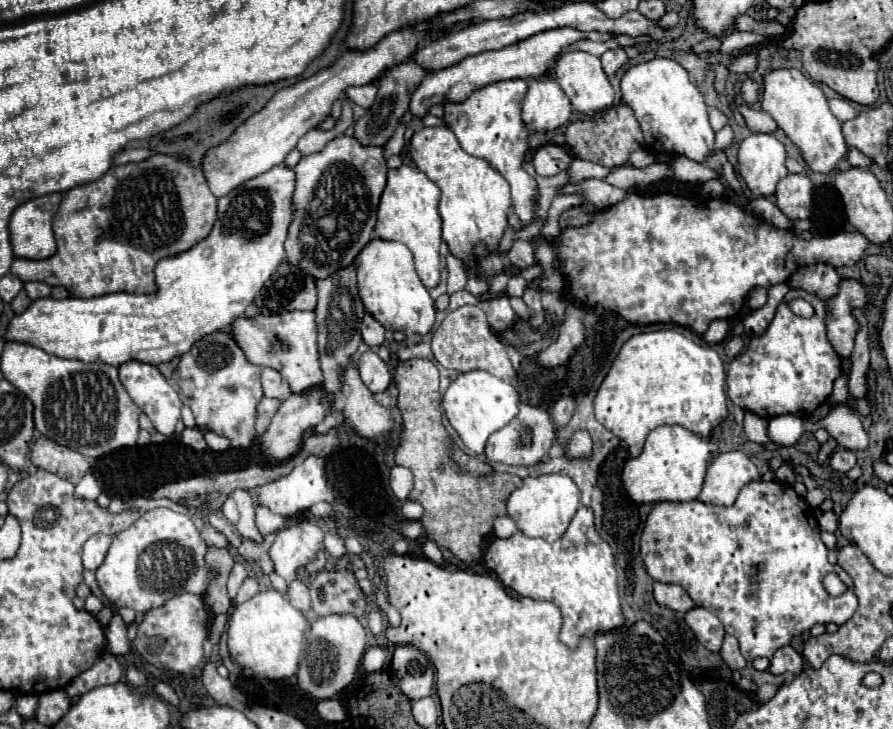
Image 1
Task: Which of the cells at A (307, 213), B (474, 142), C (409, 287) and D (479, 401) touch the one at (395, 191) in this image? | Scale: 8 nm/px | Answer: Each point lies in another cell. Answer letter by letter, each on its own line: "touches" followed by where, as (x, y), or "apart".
A: touches (379, 202)
B: apart
C: touches (411, 255)
D: apart

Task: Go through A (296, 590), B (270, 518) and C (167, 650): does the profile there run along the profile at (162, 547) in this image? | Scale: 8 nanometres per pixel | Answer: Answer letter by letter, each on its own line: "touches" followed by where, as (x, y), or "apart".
A: apart
B: apart
C: touches (174, 597)

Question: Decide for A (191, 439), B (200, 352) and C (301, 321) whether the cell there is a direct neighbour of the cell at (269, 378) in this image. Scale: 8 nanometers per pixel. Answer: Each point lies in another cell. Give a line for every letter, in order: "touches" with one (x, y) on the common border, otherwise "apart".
A: apart
B: touches (260, 382)
C: touches (280, 376)

